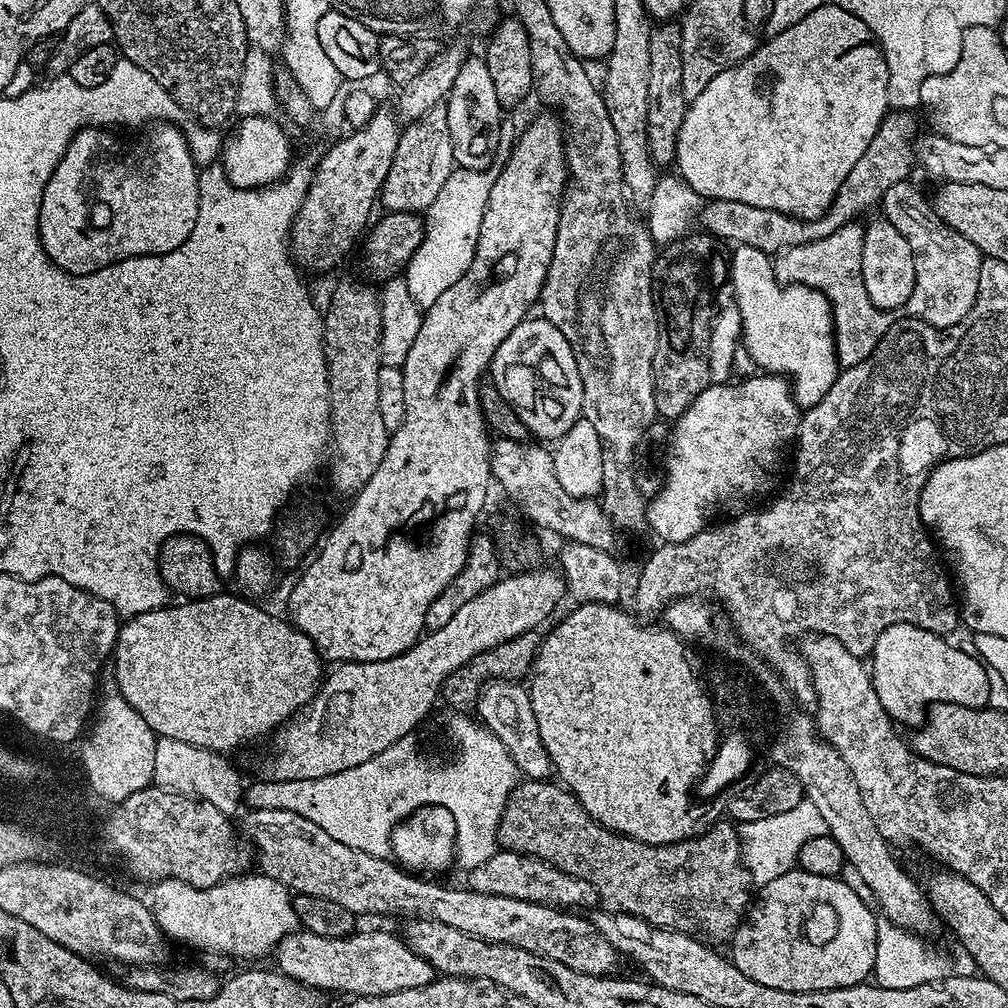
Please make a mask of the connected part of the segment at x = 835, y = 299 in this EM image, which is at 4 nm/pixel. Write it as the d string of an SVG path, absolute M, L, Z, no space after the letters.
M853 222L834 230L834 234L826 234L826 238L818 238L818 242L787 248L774 260L776 278L781 284L805 284L817 288L821 294L828 297L832 304L836 360L841 369L858 366L858 362L865 360L898 318L895 311L879 308L874 306L874 302L870 302L869 285L864 284L865 265L861 261L860 265L858 261L844 257L856 256L865 251L866 232L858 225L859 223Z

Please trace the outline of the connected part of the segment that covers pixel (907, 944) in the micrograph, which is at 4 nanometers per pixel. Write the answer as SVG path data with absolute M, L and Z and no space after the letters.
M882 920L877 923L875 940L875 966L873 977L875 983L884 989L909 989L913 986L930 984L934 981L945 980L952 976L970 976L975 973L975 964L967 957L958 960L948 960L939 950L928 944L919 933L912 933Z

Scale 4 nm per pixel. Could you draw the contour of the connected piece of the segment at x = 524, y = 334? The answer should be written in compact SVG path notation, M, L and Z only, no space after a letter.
M525 318L510 330L510 338L506 338L495 351L489 373L499 393L515 408L529 433L538 436L537 439L552 442L560 439L576 420L581 419L584 391L577 360L566 334L549 320L532 319Z

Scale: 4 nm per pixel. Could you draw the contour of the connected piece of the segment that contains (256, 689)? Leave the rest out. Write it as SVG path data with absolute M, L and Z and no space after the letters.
M217 594L204 599L188 598L182 602L185 604L174 605L175 603L173 603L171 606L155 608L146 614L127 617L121 623L120 633L116 636L114 655L110 660L110 664L116 667L116 673L114 673L116 689L122 694L122 698L126 698L126 702L130 702L130 706L134 706L134 710L138 710L138 714L142 714L142 718L146 718L146 726L150 726L150 730L157 737L178 738L178 742L190 742L190 746L205 748L210 752L230 754L228 752L250 743L251 740L262 739L267 732L268 735L275 733L280 725L293 719L301 708L305 708L316 697L316 691L320 689L322 683L322 671L320 672L322 657L314 646L312 638L305 632L298 631L296 625L285 619L283 615L281 615L282 617L275 616L274 613L259 608L256 605L259 603L253 602L243 595L237 595Z

